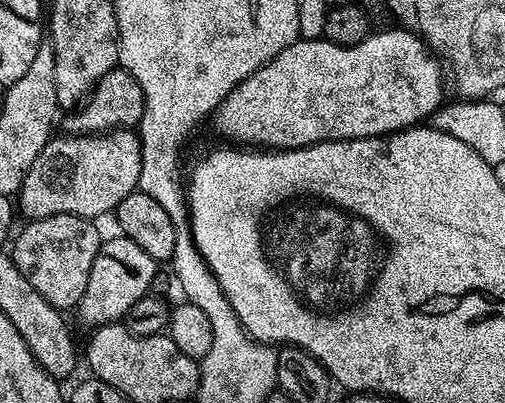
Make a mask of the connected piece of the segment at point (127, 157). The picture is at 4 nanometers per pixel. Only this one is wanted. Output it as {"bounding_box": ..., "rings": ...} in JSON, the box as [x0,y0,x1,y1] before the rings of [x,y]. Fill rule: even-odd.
{"bounding_box":[19,128,143,220],"rings":[[[122,128],[120,130],[110,130],[107,134],[75,134],[69,132],[64,136],[66,138],[60,138],[60,136],[50,138],[49,143],[43,148],[43,152],[39,152],[39,156],[35,156],[35,164],[31,164],[31,168],[27,172],[27,176],[23,180],[19,191],[20,213],[22,210],[26,214],[24,217],[29,220],[46,218],[56,214],[70,214],[71,216],[79,216],[80,218],[88,218],[90,220],[101,220],[104,214],[112,215],[124,198],[135,193],[139,184],[139,168],[143,164],[143,156],[141,155],[141,140],[138,131],[133,128]]]}

